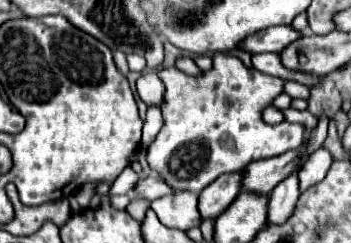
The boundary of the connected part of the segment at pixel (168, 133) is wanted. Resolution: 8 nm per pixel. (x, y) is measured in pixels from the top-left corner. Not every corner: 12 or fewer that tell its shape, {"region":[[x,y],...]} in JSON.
{"region":[[216,53],[160,69],[148,163],[174,191],[282,155],[302,125],[266,125],[284,81]]}

